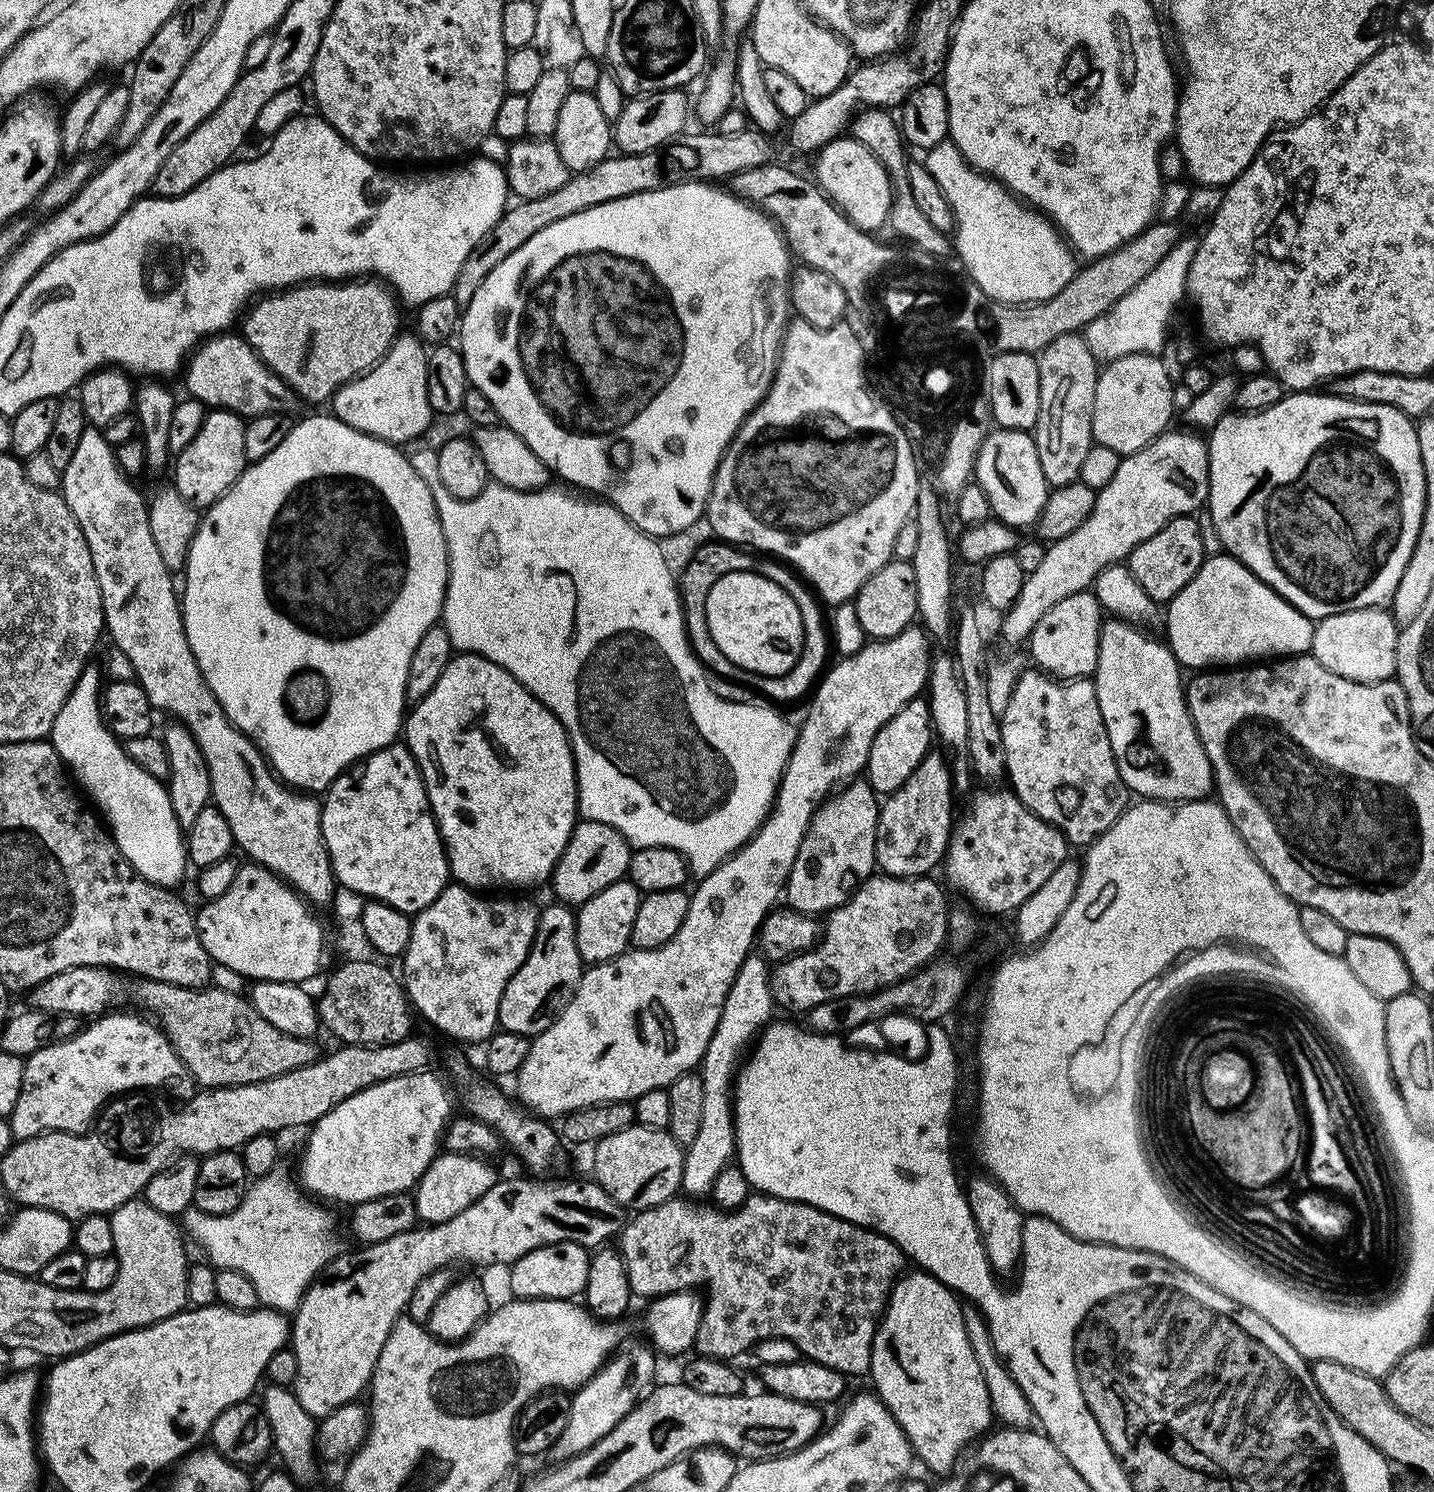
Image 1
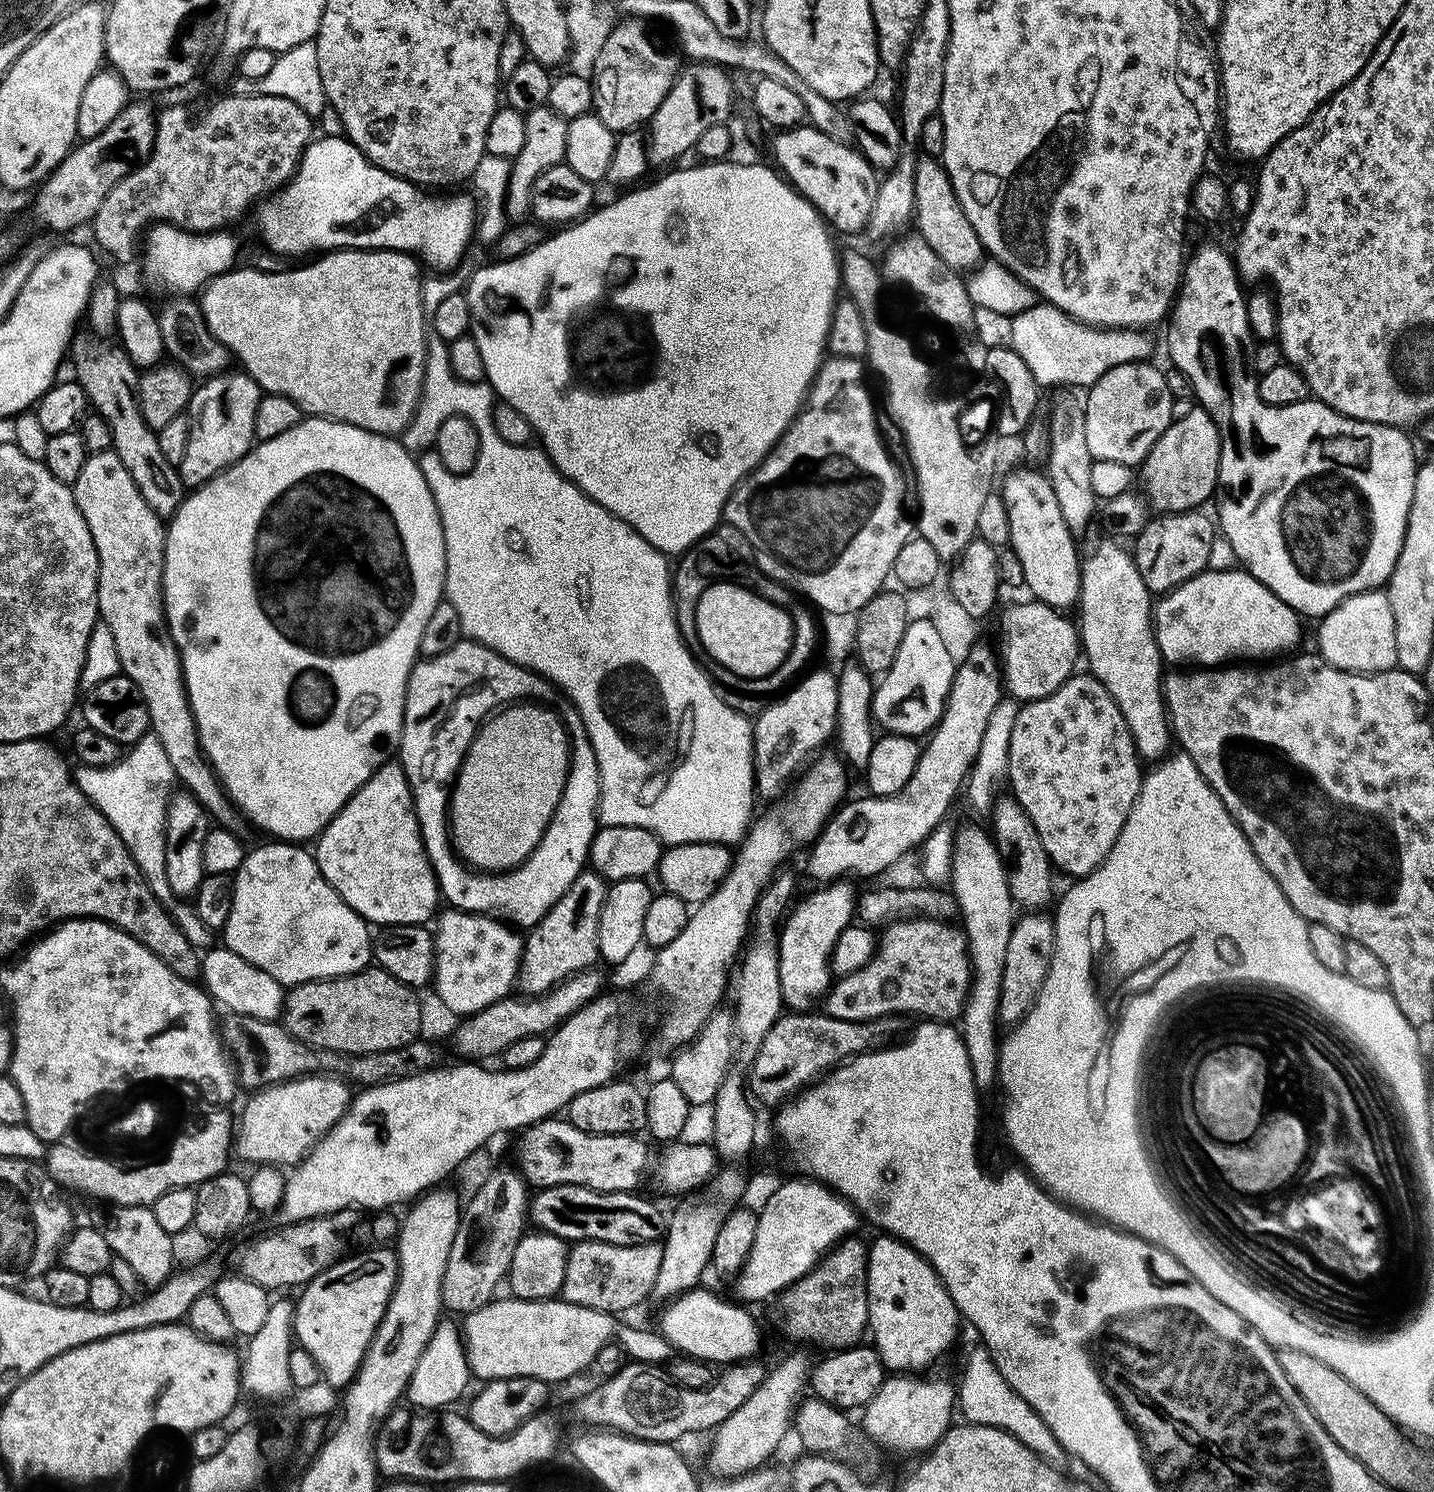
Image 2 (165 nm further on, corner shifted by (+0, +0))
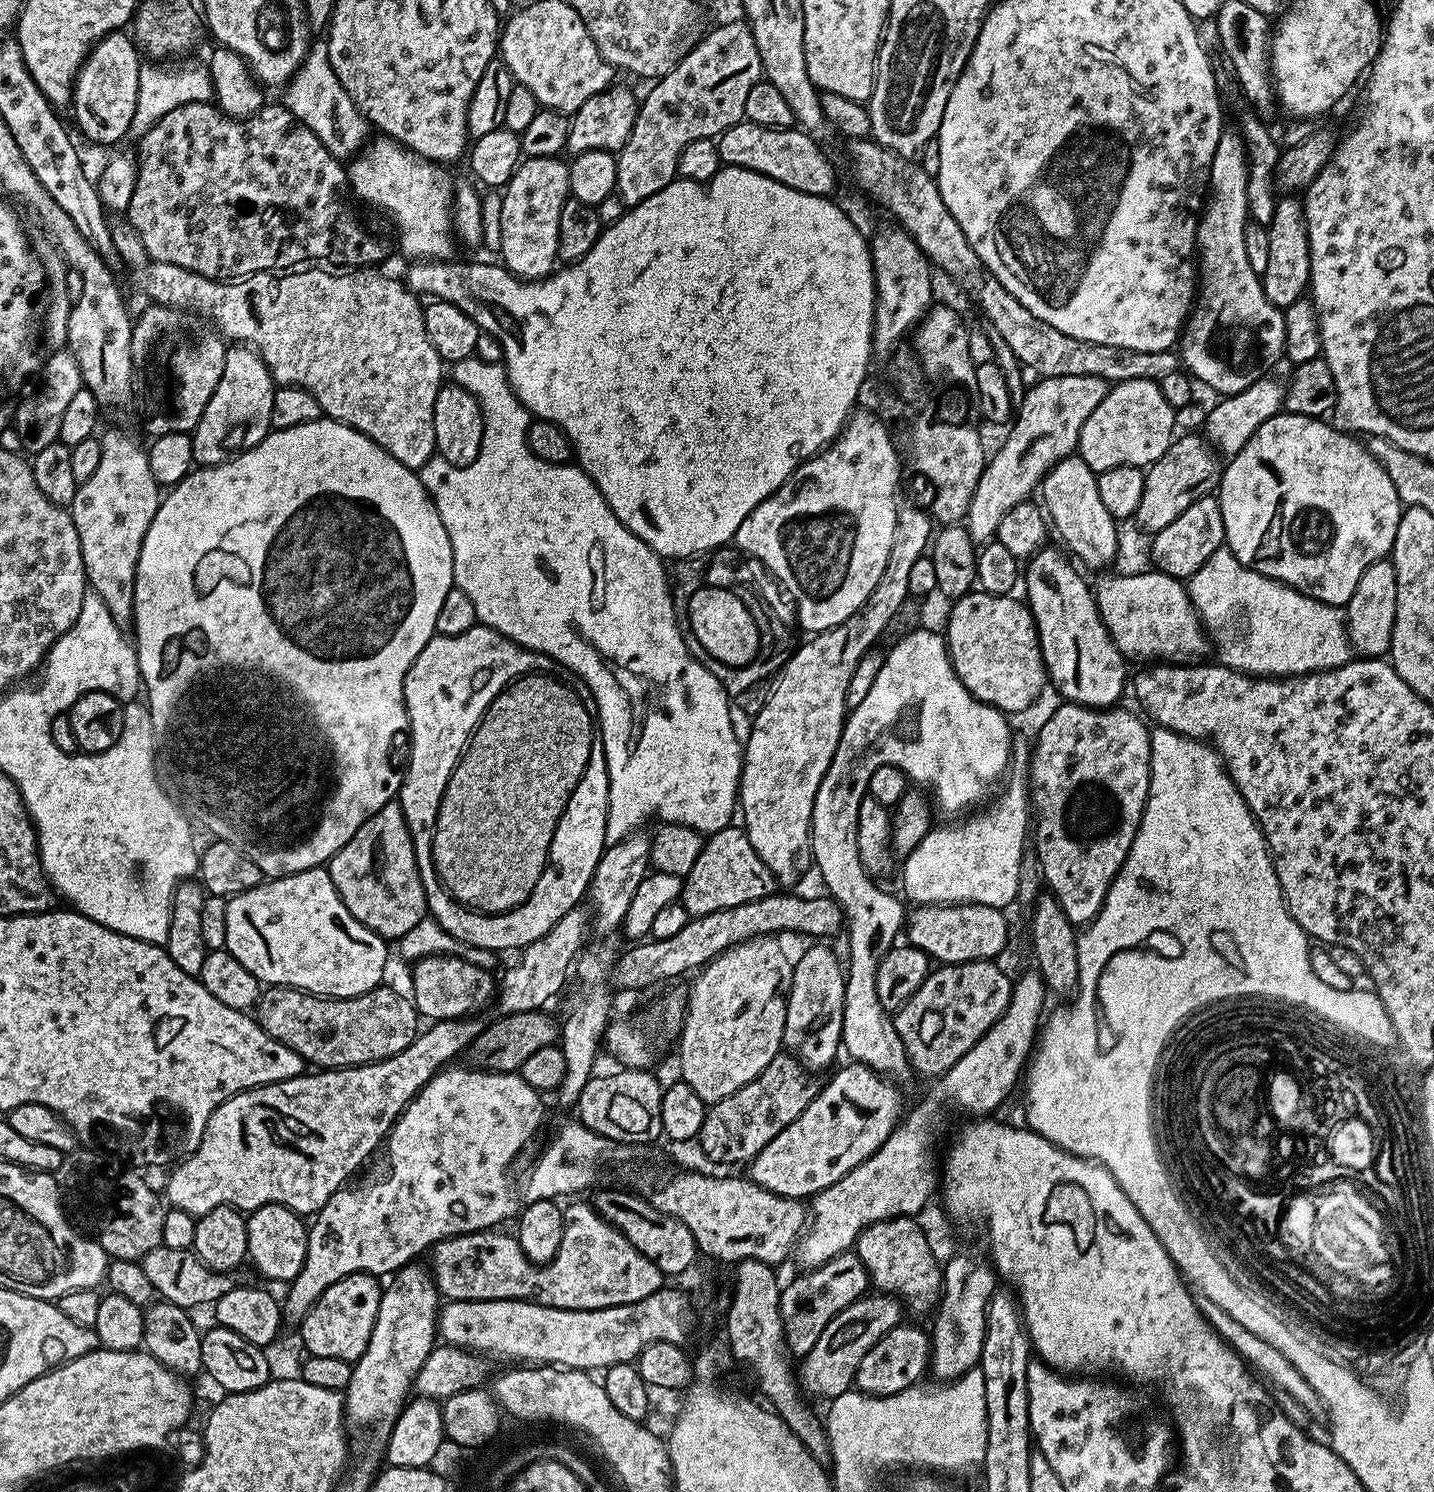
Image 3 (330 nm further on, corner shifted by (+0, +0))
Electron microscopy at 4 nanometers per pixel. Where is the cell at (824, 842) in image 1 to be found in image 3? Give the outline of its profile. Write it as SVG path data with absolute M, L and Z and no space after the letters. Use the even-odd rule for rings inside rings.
M816 942L813 948L808 948L800 956L800 961L797 959L792 965L792 988L788 991L788 1005L786 1006L786 1026L784 1027L784 1043L783 1047L787 1049L789 1053L795 1055L796 1059L804 1065L805 1069L813 1070L812 1068L824 1068L832 1059L836 1056L836 1051L840 1048L840 1035L844 1032L844 1011L846 1011L846 1005L844 1002L844 982L846 979L845 969L836 961L836 956L828 948L823 948L823 943Z

